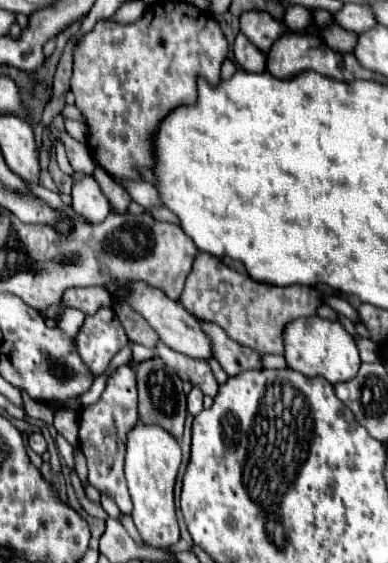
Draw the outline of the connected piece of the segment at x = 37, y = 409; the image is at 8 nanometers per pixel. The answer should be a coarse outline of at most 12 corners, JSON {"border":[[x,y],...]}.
{"border":[[21,395],[28,416],[53,425],[54,413],[47,406]]}

